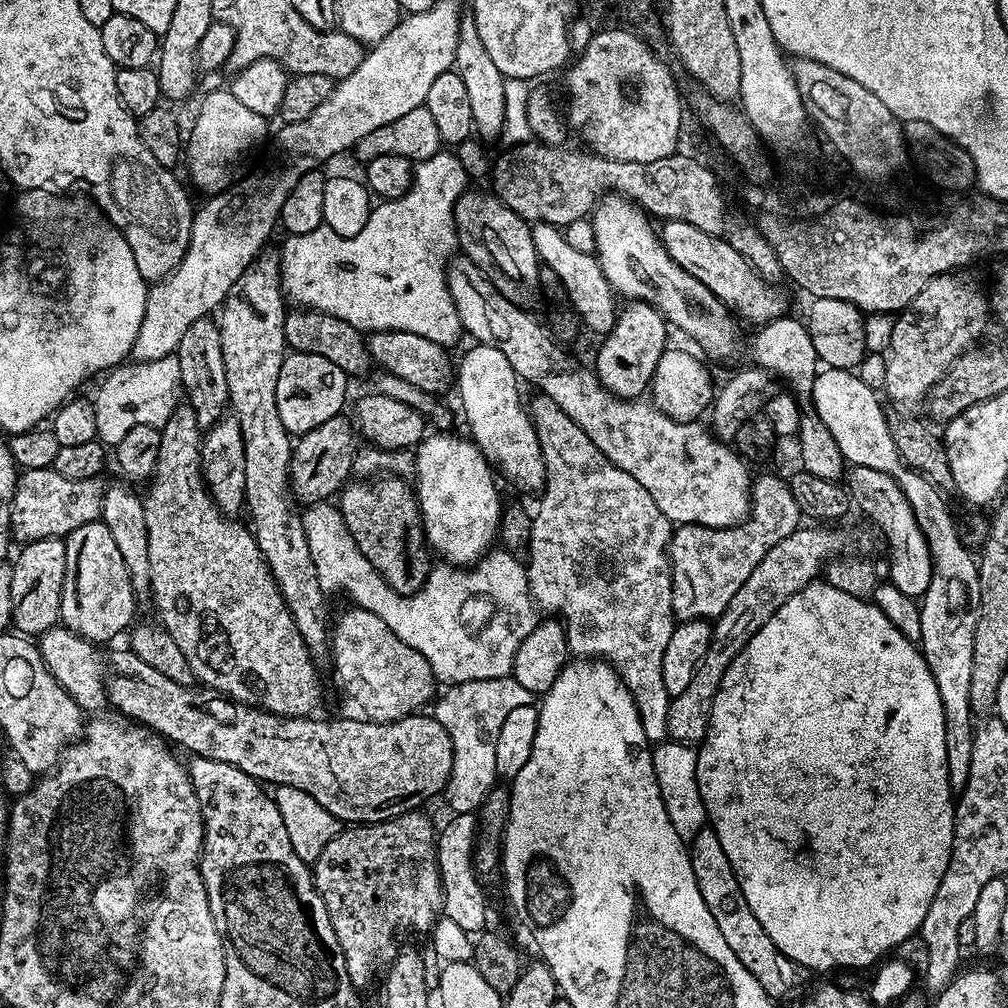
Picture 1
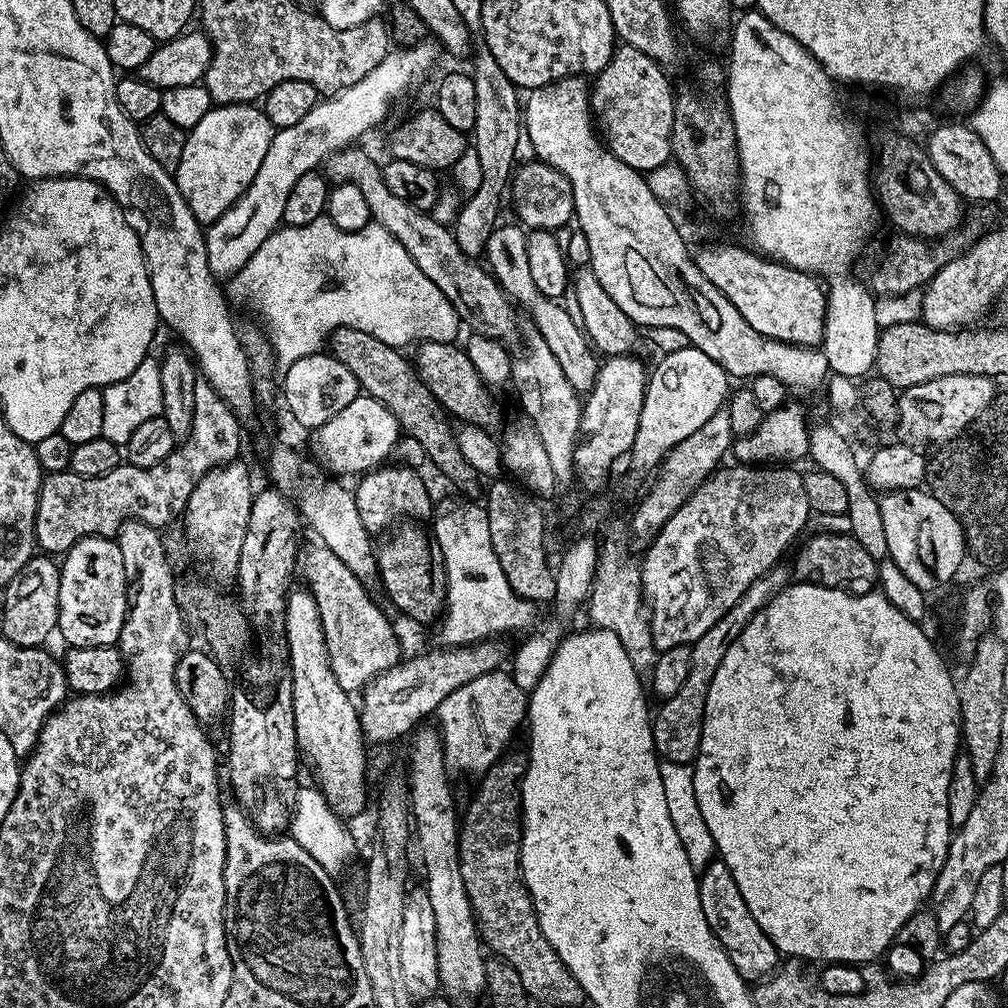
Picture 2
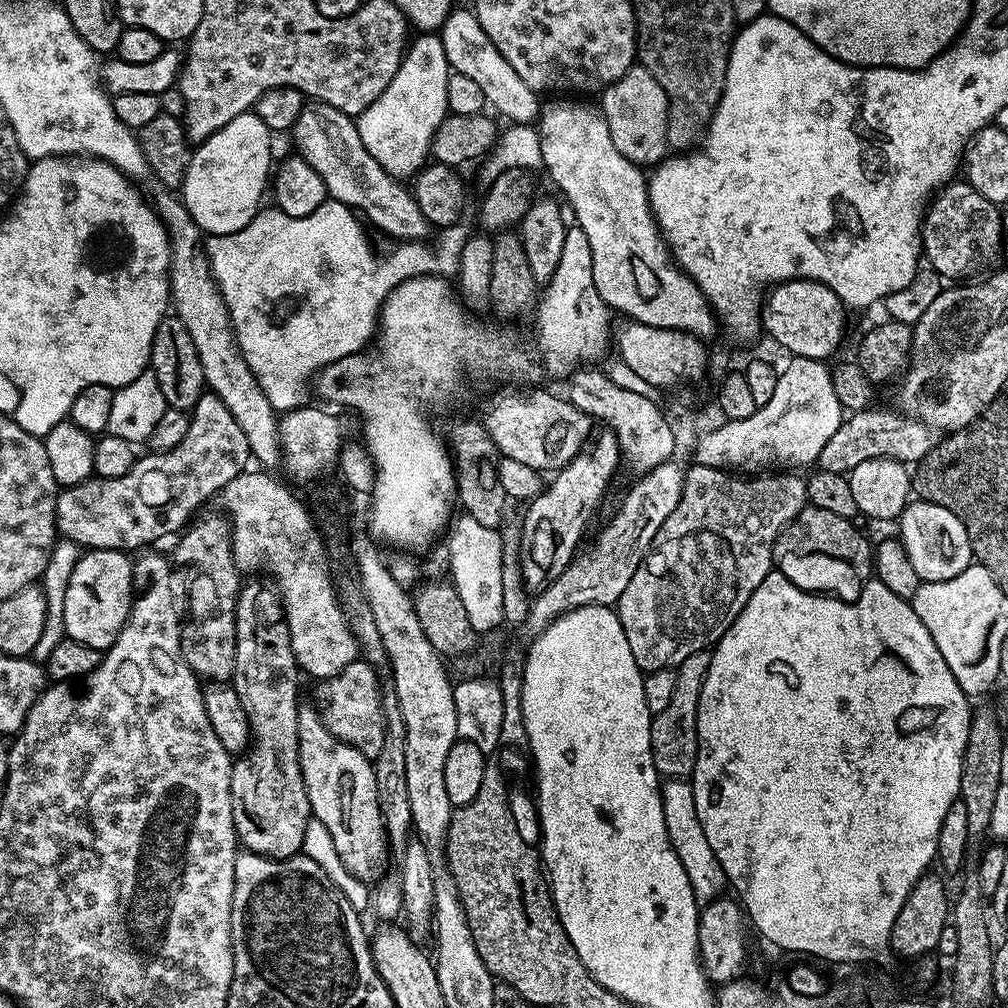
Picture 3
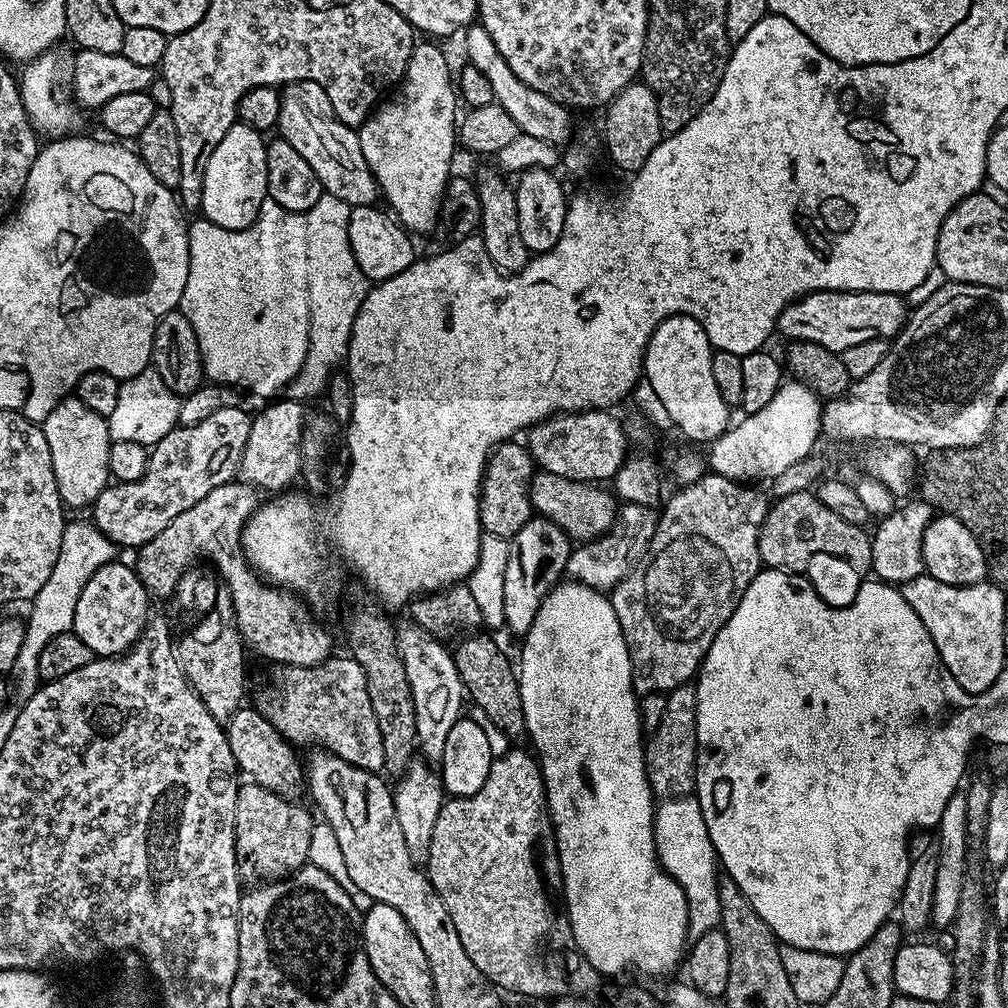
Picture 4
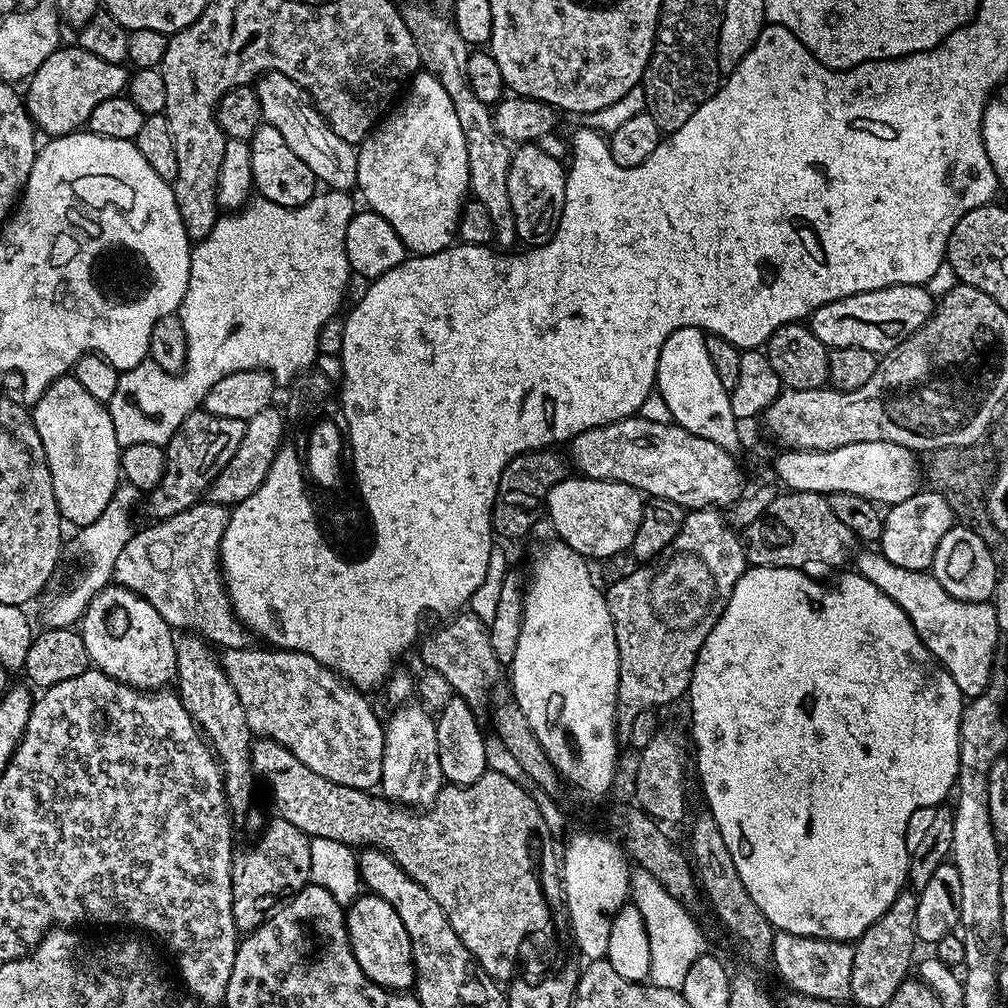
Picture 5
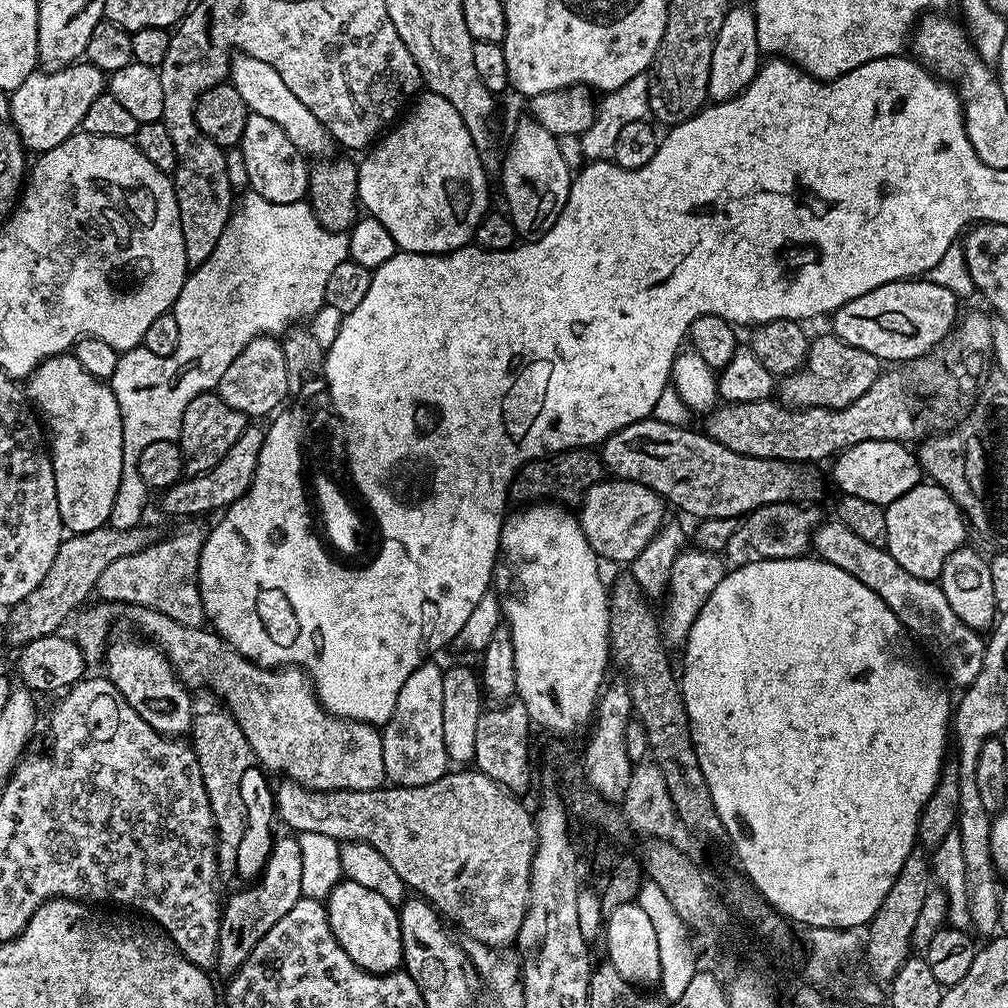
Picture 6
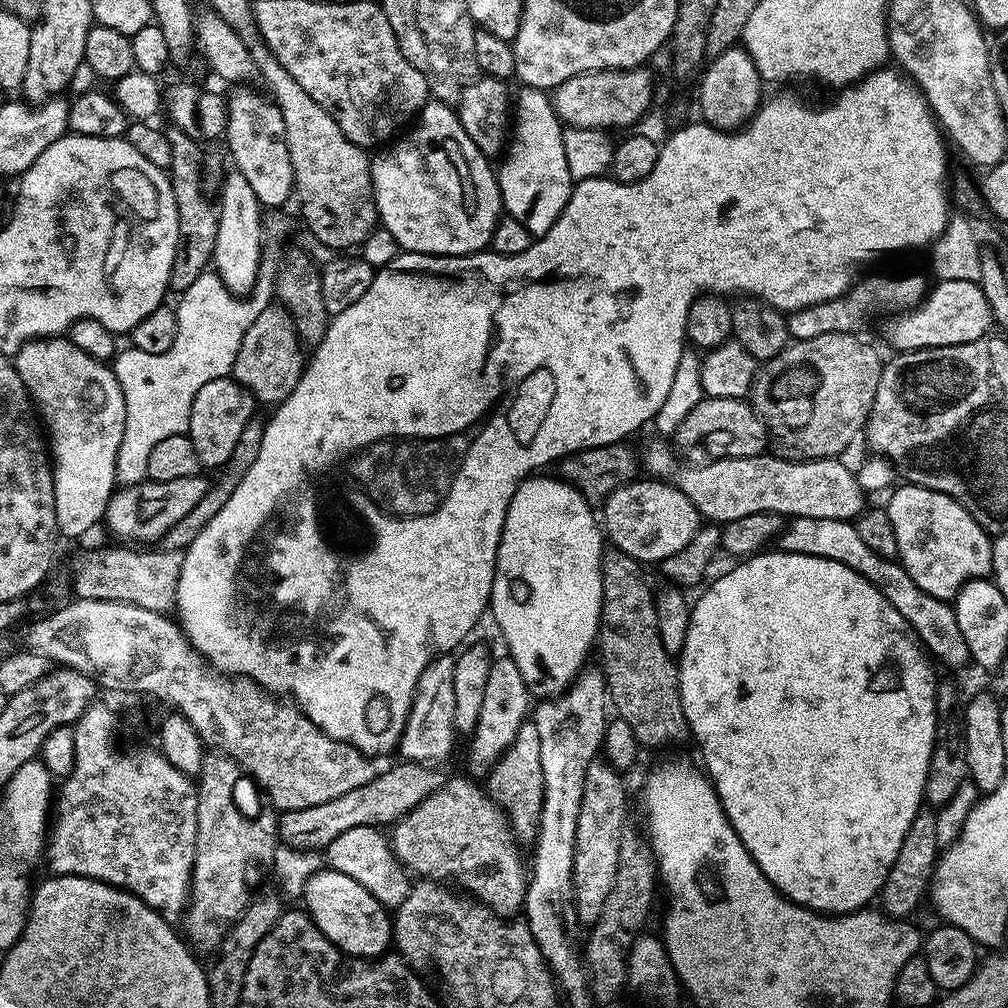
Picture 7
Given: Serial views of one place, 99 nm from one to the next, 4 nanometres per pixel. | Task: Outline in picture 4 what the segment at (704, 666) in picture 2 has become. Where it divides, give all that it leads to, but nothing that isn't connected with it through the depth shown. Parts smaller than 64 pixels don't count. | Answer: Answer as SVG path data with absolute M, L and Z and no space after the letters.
M695 683L678 686L666 695L666 710L658 730L647 737L644 744L644 765L653 797L669 800L693 795L696 787L696 719L698 698Z

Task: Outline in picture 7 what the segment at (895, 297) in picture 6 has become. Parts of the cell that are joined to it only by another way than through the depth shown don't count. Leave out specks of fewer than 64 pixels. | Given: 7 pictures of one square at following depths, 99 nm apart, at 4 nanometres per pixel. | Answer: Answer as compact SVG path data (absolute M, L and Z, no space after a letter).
M941 280L936 286L915 308L901 311L889 319L893 320L885 326L884 336L888 339L889 346L896 348L892 350L901 353L923 348L958 346L989 335L994 321L990 302L986 302L986 294L982 294L979 283Z

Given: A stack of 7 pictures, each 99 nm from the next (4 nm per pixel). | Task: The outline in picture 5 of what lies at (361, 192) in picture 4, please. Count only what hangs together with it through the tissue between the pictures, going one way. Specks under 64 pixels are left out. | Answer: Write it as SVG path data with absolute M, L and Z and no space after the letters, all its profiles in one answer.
M266 72L255 81L254 87L258 102L262 102L264 123L274 126L274 130L286 138L290 150L294 150L294 154L298 154L298 158L310 166L321 185L338 192L348 192L357 187L357 149L334 134L332 127L321 116L320 109L309 103L297 84L281 72Z

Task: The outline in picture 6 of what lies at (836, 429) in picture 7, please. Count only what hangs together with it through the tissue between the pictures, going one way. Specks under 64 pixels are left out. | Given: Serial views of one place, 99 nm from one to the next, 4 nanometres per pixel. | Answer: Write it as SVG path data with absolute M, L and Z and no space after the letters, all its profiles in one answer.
M825 334L811 341L808 345L808 359L803 367L785 375L779 381L778 388L792 395L791 403L802 408L838 409L850 406L850 402L858 402L870 386L880 377L882 362L874 354L866 350L858 350L858 346L850 346L836 336Z

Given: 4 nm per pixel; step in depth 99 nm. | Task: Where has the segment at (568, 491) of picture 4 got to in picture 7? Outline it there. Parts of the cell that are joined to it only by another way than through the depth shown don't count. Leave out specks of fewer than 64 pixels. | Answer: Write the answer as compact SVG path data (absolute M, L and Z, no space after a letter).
M637 478L609 494L602 505L602 528L611 547L621 548L645 566L677 554L701 528L700 511L676 485L659 478Z

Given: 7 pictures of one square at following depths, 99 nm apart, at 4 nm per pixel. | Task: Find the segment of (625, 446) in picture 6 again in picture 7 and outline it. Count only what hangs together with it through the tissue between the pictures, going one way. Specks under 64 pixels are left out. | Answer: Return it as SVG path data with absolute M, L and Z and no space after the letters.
M655 438L642 448L642 468L649 477L659 478L665 482L671 481L676 485L690 502L700 511L701 517L708 522L727 522L734 518L746 518L746 514L762 514L773 512L785 518L834 518L835 520L855 521L860 513L865 511L866 493L861 488L857 473L848 469L843 459L831 460L794 460L783 455L768 456L725 456L712 458L709 464L692 464L689 468L680 468L676 456L672 453L673 445L667 439Z

